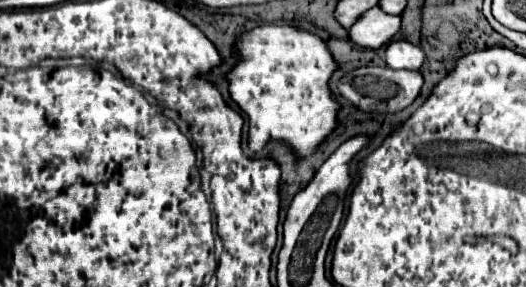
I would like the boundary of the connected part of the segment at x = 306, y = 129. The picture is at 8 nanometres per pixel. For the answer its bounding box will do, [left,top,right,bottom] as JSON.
[229,23,339,155]

